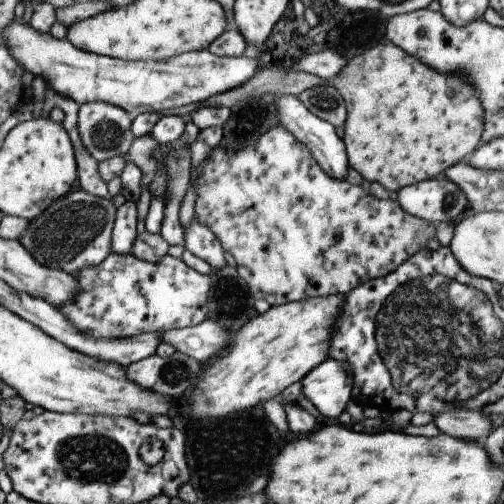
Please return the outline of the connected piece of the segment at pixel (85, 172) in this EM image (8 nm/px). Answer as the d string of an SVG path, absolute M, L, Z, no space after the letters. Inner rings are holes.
M65 115L60 125L70 138L74 152L77 175L75 187L93 196L109 199L106 182L99 176L98 162L85 150L79 133L75 130L75 116Z

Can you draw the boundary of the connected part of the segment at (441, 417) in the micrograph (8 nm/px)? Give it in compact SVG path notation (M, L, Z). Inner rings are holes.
M451 409L440 412L432 418L433 424L439 428L439 432L451 436L451 438L476 438L479 442L489 434L495 419L484 418L478 410Z

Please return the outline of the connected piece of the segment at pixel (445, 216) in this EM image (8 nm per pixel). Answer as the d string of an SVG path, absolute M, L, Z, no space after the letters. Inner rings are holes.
M445 176L400 188L396 201L407 214L432 224L458 220L469 206L463 191Z

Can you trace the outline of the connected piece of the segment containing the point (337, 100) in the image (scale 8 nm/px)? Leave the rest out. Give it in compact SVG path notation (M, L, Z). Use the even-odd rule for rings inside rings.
M313 85L295 97L313 116L337 128L344 124L346 110L339 91L331 85Z

